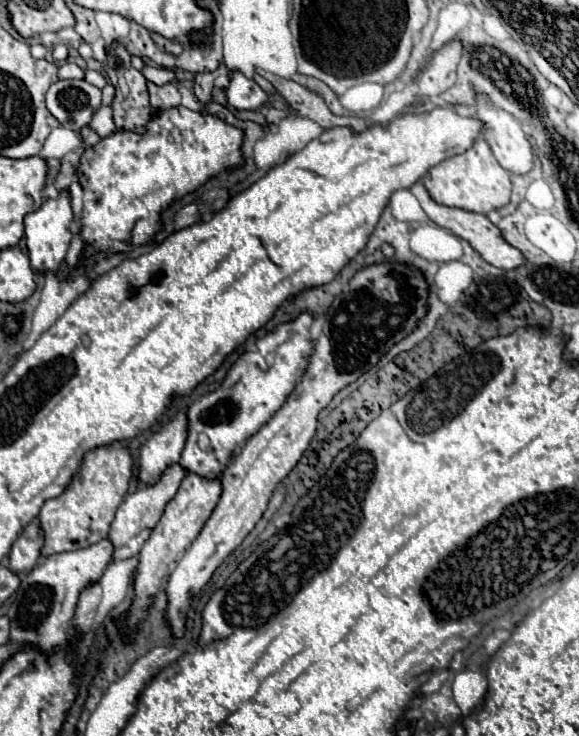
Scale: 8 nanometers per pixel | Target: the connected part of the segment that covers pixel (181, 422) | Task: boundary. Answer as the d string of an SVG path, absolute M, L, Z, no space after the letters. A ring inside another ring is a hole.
M181 411L173 421L169 421L169 425L163 425L141 447L139 473L135 481L145 487L155 485L161 479L163 471L179 461L185 439L187 439L187 415L185 411Z

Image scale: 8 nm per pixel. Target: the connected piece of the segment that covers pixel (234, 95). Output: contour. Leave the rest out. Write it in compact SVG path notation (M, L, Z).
M235 73L231 77L231 83L225 93L229 105L239 111L257 111L269 103L269 95L255 81L249 81L241 73Z

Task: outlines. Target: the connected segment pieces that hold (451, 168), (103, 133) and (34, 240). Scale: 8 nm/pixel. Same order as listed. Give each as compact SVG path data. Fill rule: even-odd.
M479 137L471 149L451 159L441 161L439 165L431 167L425 179L421 181L429 191L429 197L447 207L459 207L465 211L487 215L493 209L501 209L509 203L511 195L511 175L495 161L487 141Z
M99 107L89 123L89 127L103 139L115 131L115 123L111 119L111 109L109 107Z
M61 191L59 199L47 199L43 205L25 215L25 243L29 249L31 267L39 273L57 273L61 263L65 261L69 243L71 243L71 223L73 223L73 211L69 195Z

